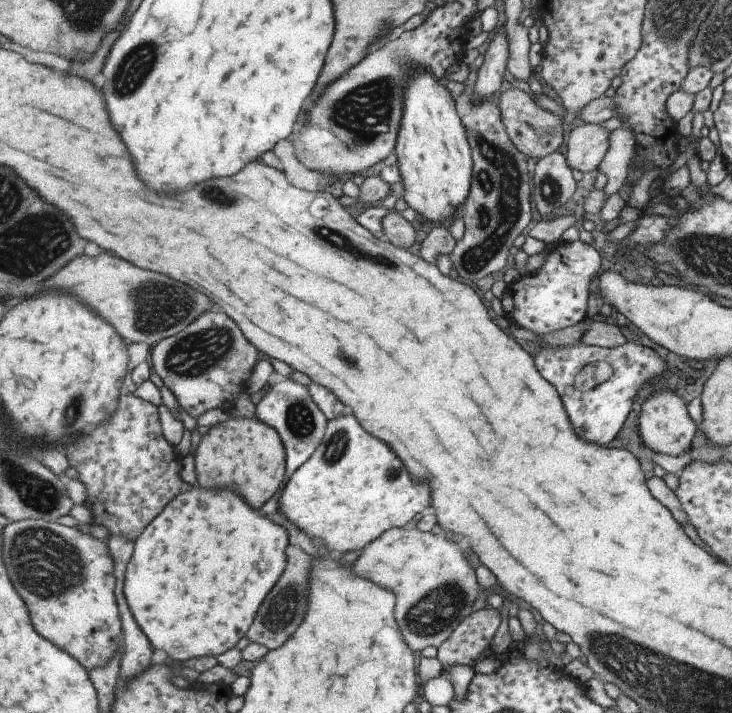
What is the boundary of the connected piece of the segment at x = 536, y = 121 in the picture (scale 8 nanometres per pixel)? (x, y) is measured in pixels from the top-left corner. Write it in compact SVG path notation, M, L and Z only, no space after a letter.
M505 85L498 93L497 106L506 137L510 143L527 158L543 158L557 152L563 145L565 130L561 127L559 116L544 111L527 93Z

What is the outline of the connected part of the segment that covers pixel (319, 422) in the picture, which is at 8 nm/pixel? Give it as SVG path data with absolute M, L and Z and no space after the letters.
M273 371L268 376L269 390L255 405L254 416L260 423L272 428L279 435L285 456L285 474L283 480L300 467L321 442L326 427L326 418L304 390L304 386L291 382L287 377Z

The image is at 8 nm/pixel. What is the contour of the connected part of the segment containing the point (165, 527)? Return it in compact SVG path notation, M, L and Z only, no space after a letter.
M194 485L191 492L185 490L170 500L136 536L124 572L122 591L126 605L152 648L165 652L171 660L215 657L246 636L263 598L283 572L287 543L283 528L259 516L239 496L207 492Z

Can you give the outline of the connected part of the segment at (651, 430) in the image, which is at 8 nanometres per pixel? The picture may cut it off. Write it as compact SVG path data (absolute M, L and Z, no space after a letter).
M666 390L657 391L642 404L638 418L638 429L640 430L641 442L648 448L649 452L679 456L693 446L695 440L693 435L697 424L689 418L685 407L686 404L678 395Z

